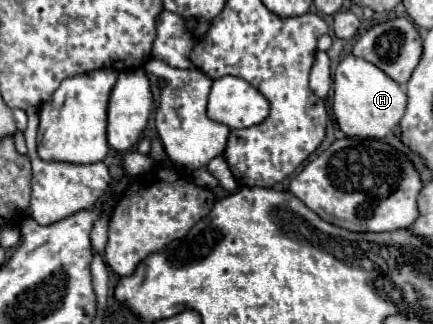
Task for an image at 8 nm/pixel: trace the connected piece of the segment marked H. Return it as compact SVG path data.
M352 54L338 64L334 72L332 112L336 116L340 130L346 136L384 138L398 126L400 118L404 116L404 110L406 110L406 92L380 68Z

